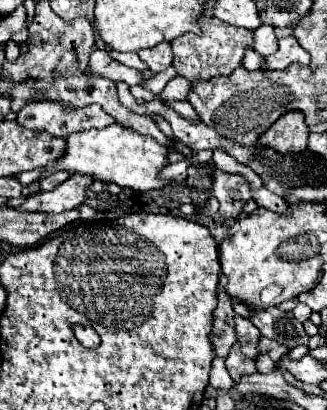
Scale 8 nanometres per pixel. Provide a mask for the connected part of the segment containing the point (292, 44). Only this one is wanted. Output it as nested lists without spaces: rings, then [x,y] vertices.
[[[283,37],[279,39],[279,49],[265,59],[265,69],[287,69],[293,63],[309,65],[311,57],[295,37]]]

